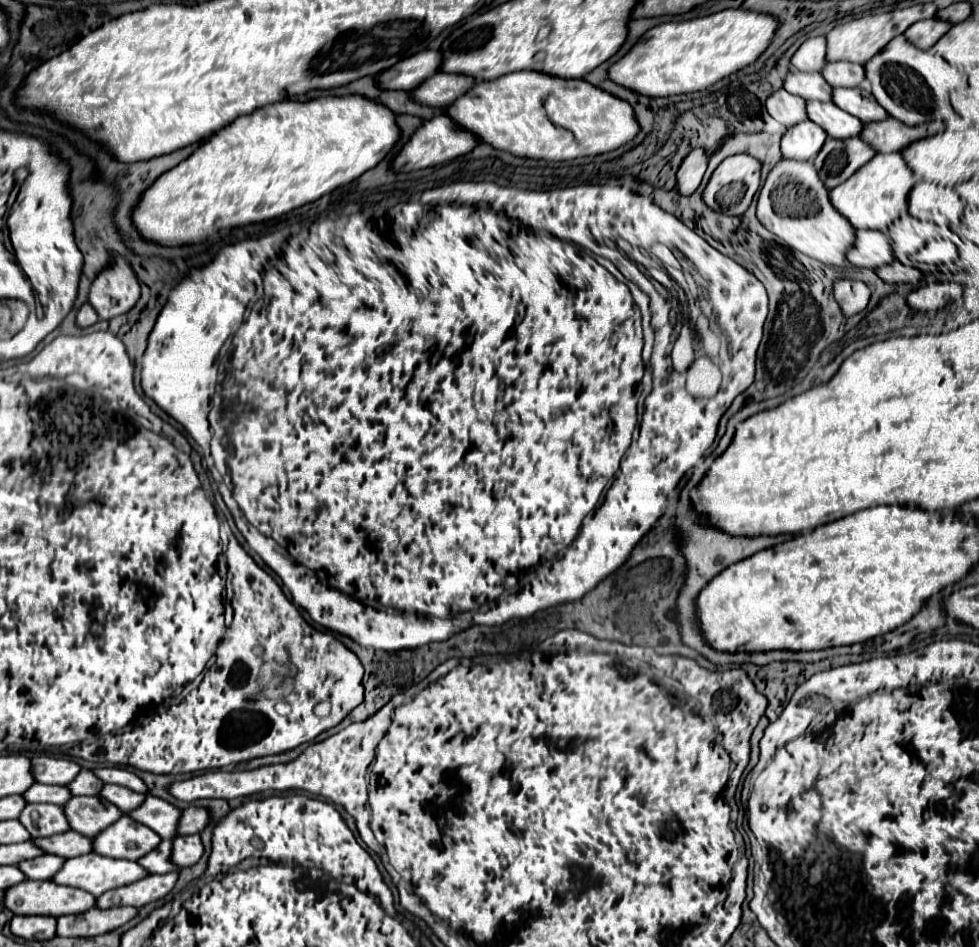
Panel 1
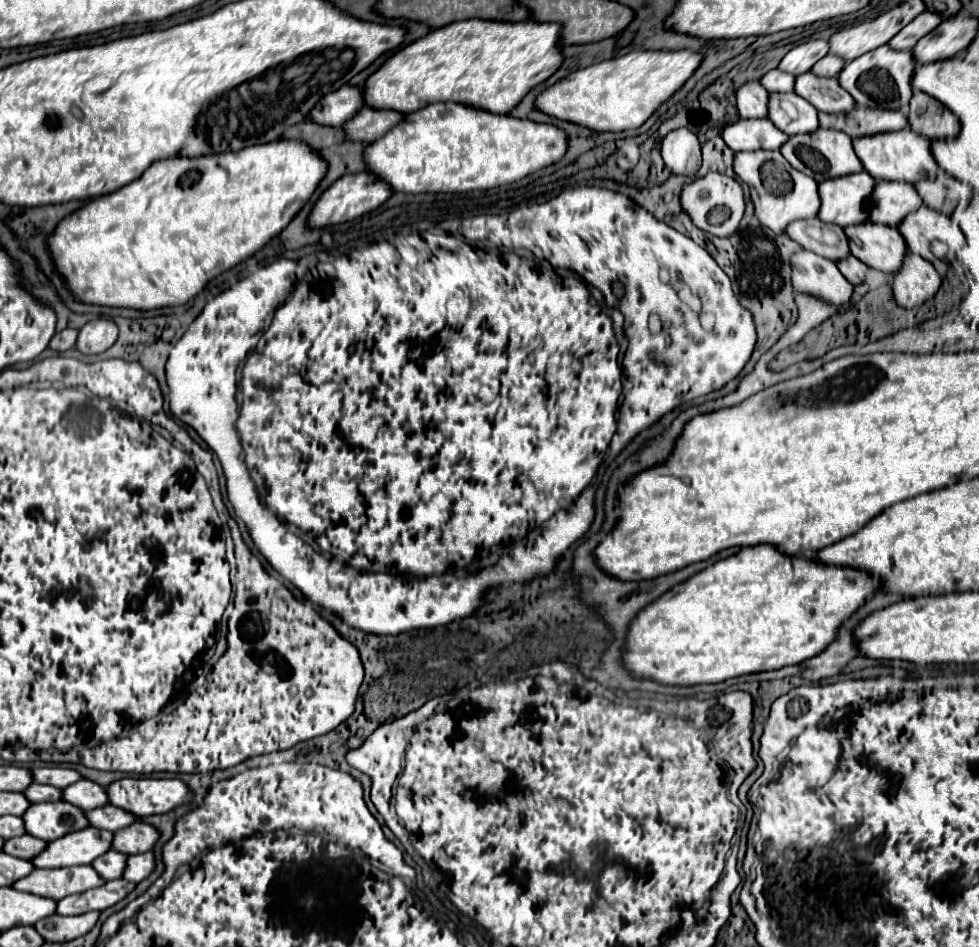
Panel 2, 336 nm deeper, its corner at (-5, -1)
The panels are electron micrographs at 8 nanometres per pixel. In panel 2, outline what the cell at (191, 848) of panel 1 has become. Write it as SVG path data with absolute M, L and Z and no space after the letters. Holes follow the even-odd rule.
M142 853L142 855L130 855L128 865L126 865L126 875L124 879L140 883L142 879L146 879L148 875L152 875L156 869L156 861L154 861L154 853Z

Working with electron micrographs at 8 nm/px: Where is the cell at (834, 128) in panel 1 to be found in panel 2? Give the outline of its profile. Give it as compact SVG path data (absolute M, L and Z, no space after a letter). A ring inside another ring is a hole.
M772 93L768 109L770 121L788 135L814 133L818 129L816 109L796 93Z

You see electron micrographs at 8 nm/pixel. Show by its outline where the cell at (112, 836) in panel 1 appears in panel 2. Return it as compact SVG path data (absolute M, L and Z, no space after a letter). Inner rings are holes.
M88 827L86 831L74 831L62 839L50 841L46 851L32 859L36 867L56 869L70 865L92 865L94 859L108 853L112 849L114 833Z

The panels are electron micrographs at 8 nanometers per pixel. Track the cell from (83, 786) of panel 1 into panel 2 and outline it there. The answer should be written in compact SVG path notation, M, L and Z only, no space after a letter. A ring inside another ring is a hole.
M32 783L26 791L26 797L30 797L32 803L42 803L42 801L60 801L62 799L62 789L54 785L42 785L42 783Z

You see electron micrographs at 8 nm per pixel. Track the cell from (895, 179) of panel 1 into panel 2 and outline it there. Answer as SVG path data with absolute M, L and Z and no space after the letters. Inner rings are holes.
M868 171L822 181L818 185L822 199L818 219L822 219L824 223L838 223L832 219L840 219L840 227L866 221L870 217L870 195L874 187L876 179Z

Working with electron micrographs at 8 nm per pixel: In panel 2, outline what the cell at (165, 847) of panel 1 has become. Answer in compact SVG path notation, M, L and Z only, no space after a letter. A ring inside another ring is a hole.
M108 851L106 855L102 855L102 859L96 859L92 863L92 867L98 871L98 875L102 875L106 881L112 879L122 879L124 869L126 869L126 861L128 855L120 853L120 851Z

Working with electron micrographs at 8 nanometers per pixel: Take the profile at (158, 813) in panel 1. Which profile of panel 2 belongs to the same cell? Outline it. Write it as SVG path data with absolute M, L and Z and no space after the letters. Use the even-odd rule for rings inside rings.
M114 805L98 807L94 811L88 811L86 817L90 817L90 825L96 829L108 829L108 831L120 831L126 829L130 823L134 823L138 817L132 815L130 811L124 811Z

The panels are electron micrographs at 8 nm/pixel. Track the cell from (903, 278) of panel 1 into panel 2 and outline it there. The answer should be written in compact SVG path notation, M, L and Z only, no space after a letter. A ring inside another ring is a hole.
M846 257L846 259L840 259L838 263L838 269L842 271L842 275L852 283L852 285L862 285L864 279L866 279L866 271L870 269L868 265L864 265L862 261L858 261L856 257Z

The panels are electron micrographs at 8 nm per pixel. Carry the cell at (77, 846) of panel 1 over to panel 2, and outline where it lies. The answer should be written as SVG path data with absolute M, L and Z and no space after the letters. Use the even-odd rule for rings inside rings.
M22 835L18 839L8 839L6 841L6 853L32 861L36 855L40 855L46 849L46 845L48 843L42 841L42 839L36 839L32 835Z

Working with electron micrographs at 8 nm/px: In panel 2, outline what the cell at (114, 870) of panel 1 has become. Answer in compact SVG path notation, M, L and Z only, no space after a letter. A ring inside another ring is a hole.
M60 867L60 869L34 869L24 879L18 879L14 883L14 889L50 897L54 901L60 901L66 895L84 893L88 889L100 887L106 881L96 873L96 869L90 867Z

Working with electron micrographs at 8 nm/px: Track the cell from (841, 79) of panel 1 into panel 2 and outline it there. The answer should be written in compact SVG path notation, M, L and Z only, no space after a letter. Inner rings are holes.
M826 55L818 63L814 63L810 73L814 73L816 77L836 77L842 71L842 67L844 67L844 61L840 57Z

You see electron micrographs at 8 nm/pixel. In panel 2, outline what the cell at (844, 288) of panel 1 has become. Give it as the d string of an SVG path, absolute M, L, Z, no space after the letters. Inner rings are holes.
M806 249L792 255L792 283L798 293L814 295L816 299L820 299L828 305L836 305L836 307L844 307L844 305L848 307L852 301L852 295L854 295L854 285L846 277L842 277L842 273L834 261L820 257Z

